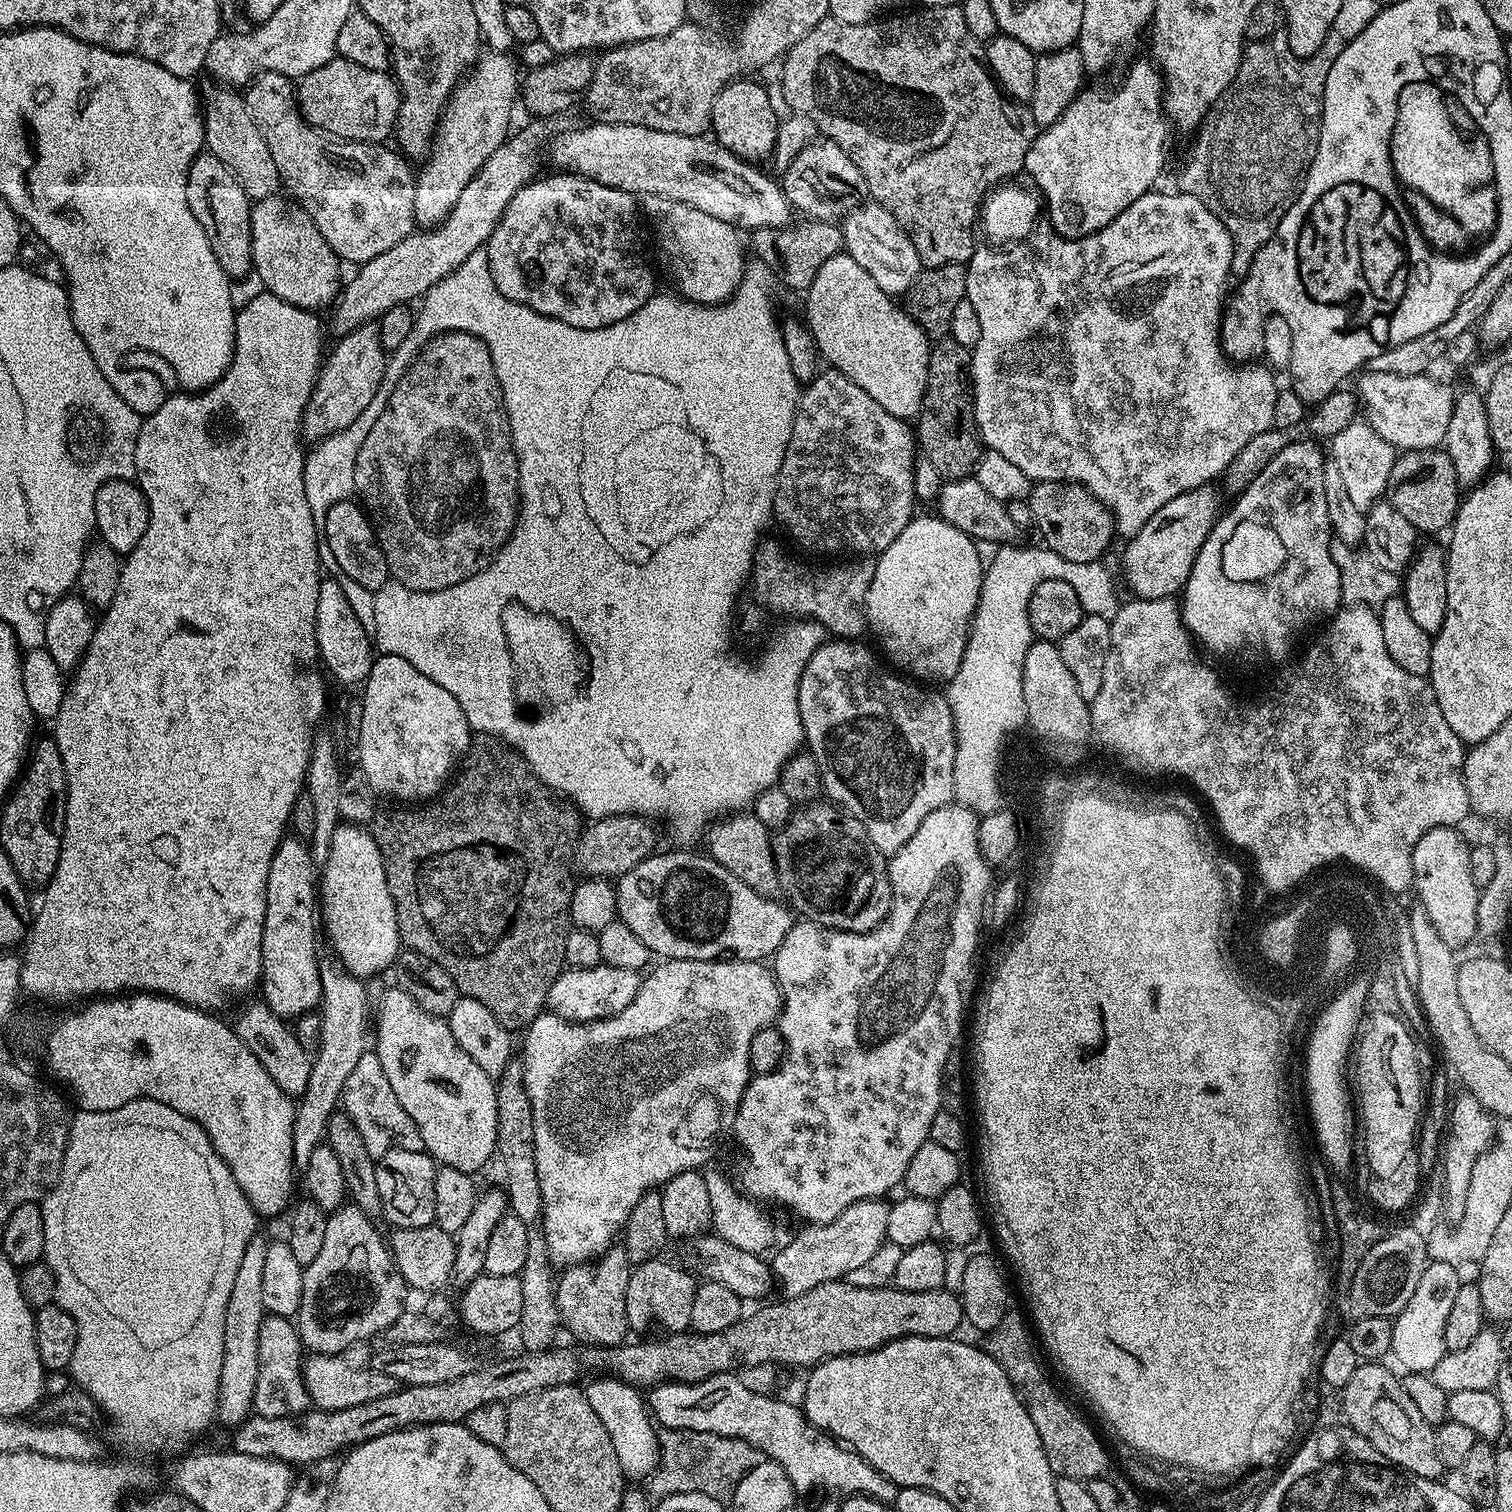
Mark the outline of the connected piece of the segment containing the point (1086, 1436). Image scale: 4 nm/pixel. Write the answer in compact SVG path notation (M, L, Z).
M1016 1310L1008 1311L1002 1318L1002 1322L998 1322L998 1326L994 1326L994 1330L983 1333L982 1340L984 1340L982 1341L984 1352L990 1354L990 1358L994 1358L994 1362L998 1362L998 1366L1002 1366L1002 1370L1016 1387L1016 1393L1020 1395L1021 1402L1030 1414L1030 1422L1034 1422L1034 1427L1038 1430L1038 1438L1042 1438L1042 1446L1046 1450L1053 1473L1057 1477L1065 1476L1083 1482L1101 1479L1107 1473L1104 1471L1108 1468L1109 1449L1104 1449L1104 1444L1096 1437L1095 1430L1056 1393L1055 1386L1044 1377L1044 1372L1040 1369L1035 1354L1032 1353L1032 1344L1028 1341L1028 1328L1024 1325L1023 1318L1016 1313Z

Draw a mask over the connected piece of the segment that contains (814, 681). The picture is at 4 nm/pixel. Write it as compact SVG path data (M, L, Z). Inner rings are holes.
M832 638L814 650L810 662L806 662L802 670L798 710L806 748L818 762L820 782L827 799L862 822L876 849L891 854L914 838L918 826L922 826L934 810L943 808L953 799L956 727L943 691L935 692L932 689L935 687L913 682L895 671L887 672L880 665L881 657L876 657L860 643L864 642Z

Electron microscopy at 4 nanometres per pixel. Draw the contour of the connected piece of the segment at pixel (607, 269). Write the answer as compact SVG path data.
M556 174L560 176L548 176L537 178L531 184L520 190L506 206L498 226L493 230L491 238L486 245L488 250L488 269L492 272L494 286L508 300L518 302L522 306L530 306L538 314L548 316L552 320L561 320L575 328L605 328L614 322L622 322L622 318L630 318L634 310L638 310L657 291L656 276L648 265L646 257L640 253L640 216L637 197L630 192L623 192L610 186L602 186L597 180L588 180L584 176L575 174Z

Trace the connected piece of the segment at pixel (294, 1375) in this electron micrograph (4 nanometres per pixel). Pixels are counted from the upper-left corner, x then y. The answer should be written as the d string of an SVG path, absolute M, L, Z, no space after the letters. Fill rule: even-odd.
M265 1315L258 1330L258 1382L254 1386L252 1406L257 1416L286 1418L299 1416L310 1408L302 1375L302 1345L297 1325L289 1317Z

